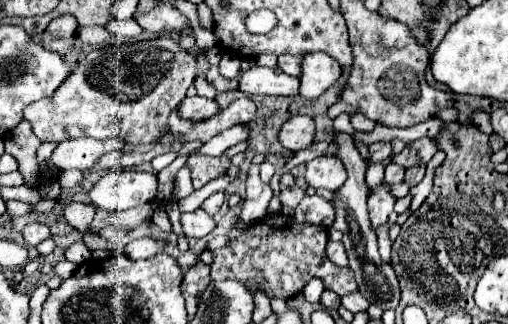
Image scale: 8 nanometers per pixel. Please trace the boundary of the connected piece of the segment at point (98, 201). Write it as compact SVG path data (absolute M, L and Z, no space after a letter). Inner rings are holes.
M122 170L104 174L88 192L90 202L106 212L130 210L154 200L158 176L154 172Z

